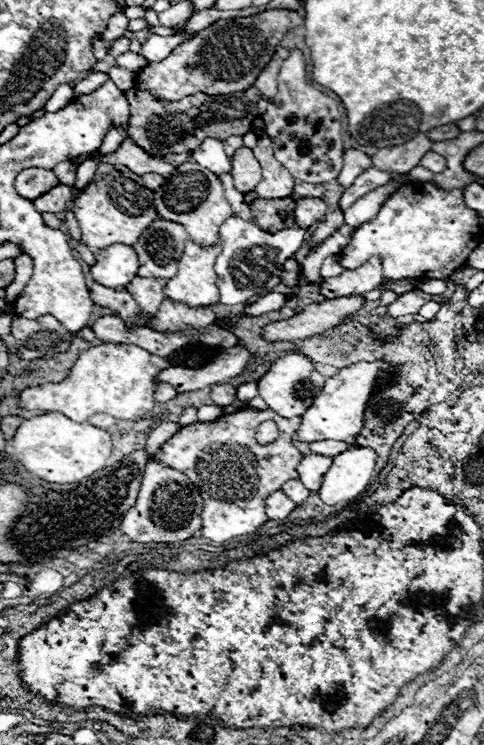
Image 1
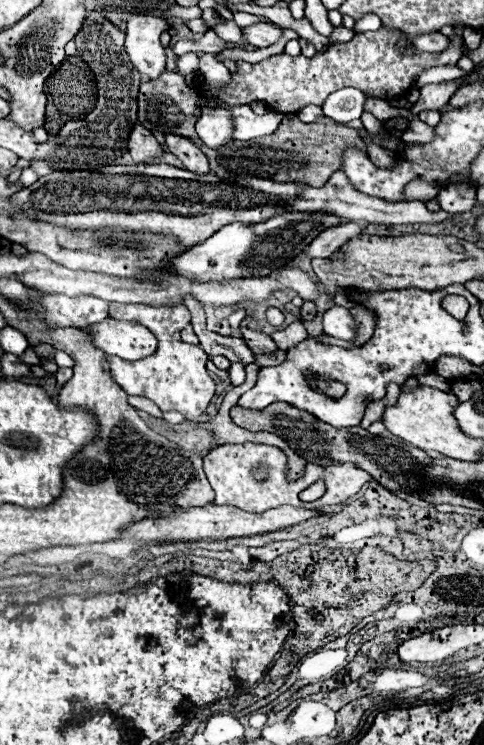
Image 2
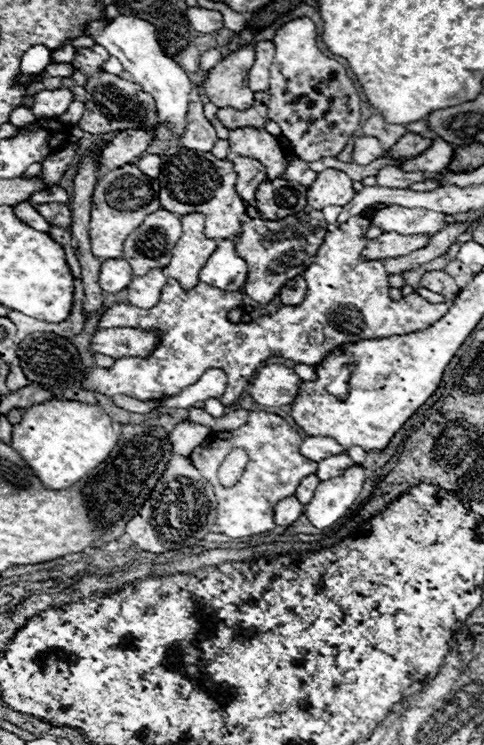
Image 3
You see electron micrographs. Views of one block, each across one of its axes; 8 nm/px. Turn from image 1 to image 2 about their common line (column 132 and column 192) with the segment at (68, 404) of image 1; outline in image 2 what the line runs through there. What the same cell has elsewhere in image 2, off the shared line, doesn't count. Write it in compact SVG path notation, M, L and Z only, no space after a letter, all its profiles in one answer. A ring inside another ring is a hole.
M110 304L110 318L114 320L128 320L144 324L156 338L158 350L142 360L122 360L118 356L108 356L110 374L114 382L128 394L128 396L146 396L152 400L162 412L176 410L184 414L188 420L198 418L208 408L216 384L206 372L208 356L192 344L180 340L180 332L190 324L190 312L184 304L178 308L146 308L142 304Z

